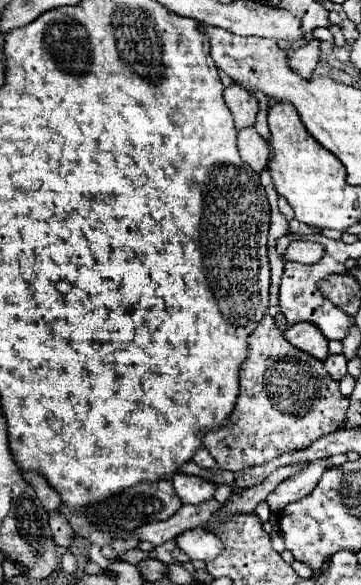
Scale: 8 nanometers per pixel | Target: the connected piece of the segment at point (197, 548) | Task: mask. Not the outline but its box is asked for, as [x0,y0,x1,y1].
[176,529,220,561]

